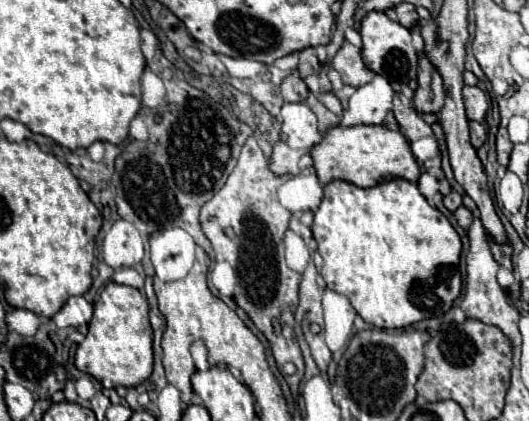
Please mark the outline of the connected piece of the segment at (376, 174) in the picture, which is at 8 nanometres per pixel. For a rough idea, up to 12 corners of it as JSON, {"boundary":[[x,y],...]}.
{"boundary":[[337,125],[311,149],[321,183],[419,181],[409,141]]}

